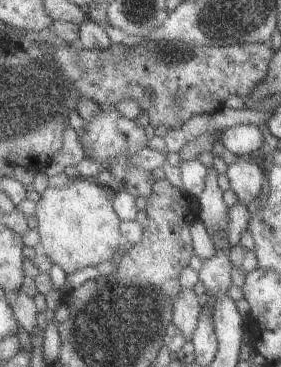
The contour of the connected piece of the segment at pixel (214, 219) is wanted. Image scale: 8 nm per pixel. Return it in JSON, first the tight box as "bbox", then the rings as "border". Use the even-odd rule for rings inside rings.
{"bbox":[197,168,228,237],"border":[[[206,168],[206,178],[204,178],[204,188],[197,196],[200,208],[199,220],[204,225],[206,232],[210,236],[226,237],[225,229],[228,228],[228,208],[222,202],[222,192],[216,185],[217,173],[214,169]]]}

